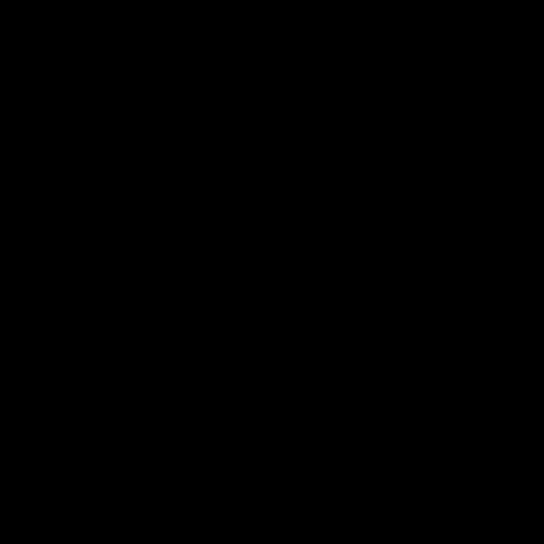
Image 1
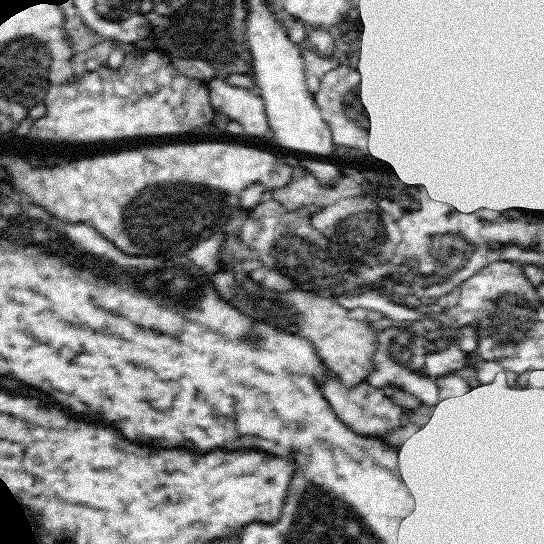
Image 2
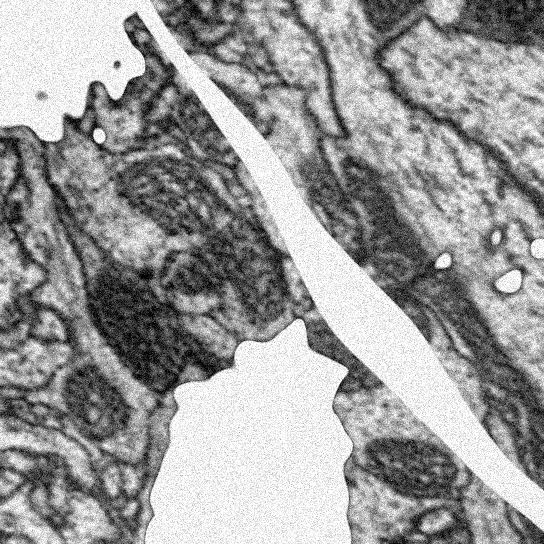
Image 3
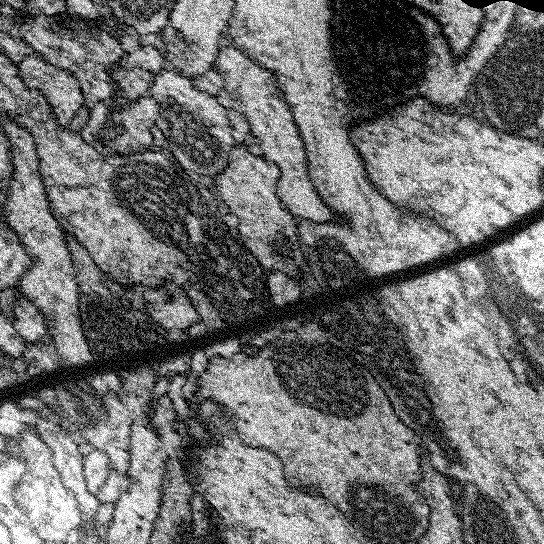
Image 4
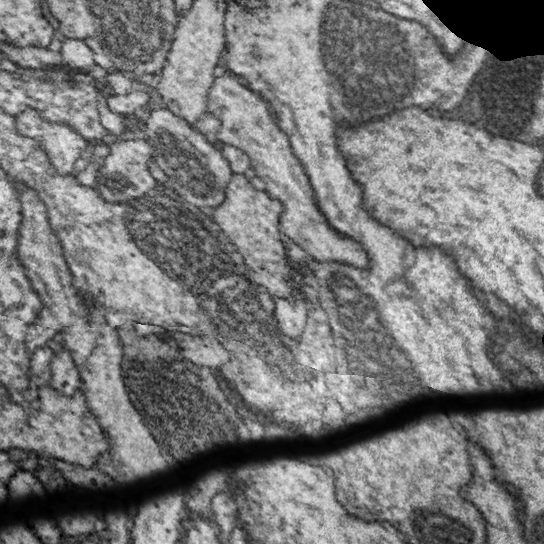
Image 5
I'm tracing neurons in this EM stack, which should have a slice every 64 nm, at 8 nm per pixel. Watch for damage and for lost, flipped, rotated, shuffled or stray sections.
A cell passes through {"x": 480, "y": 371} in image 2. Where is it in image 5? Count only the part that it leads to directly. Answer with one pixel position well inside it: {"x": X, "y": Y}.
{"x": 123, "y": 104}

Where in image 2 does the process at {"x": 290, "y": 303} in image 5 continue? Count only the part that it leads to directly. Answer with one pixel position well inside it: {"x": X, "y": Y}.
{"x": 272, "y": 280}

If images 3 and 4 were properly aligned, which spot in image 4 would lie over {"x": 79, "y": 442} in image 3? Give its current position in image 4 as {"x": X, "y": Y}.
{"x": 65, "y": 430}

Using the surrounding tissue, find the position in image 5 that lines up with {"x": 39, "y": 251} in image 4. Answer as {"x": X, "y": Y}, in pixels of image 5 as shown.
{"x": 48, "y": 295}

